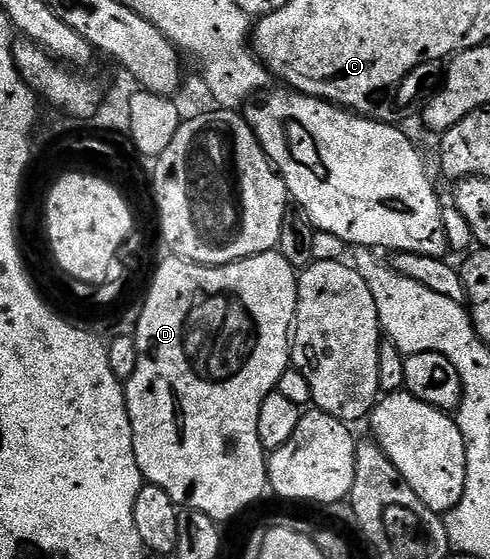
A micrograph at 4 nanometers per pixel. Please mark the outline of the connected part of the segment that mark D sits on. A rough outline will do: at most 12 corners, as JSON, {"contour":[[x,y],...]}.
{"contour":[[277,250],[169,261],[124,383],[135,460],[226,524],[291,366]]}

